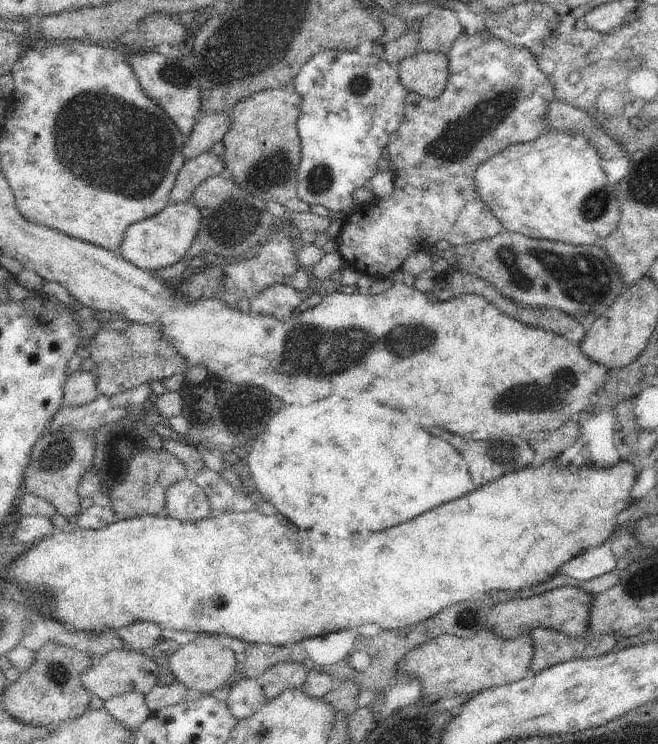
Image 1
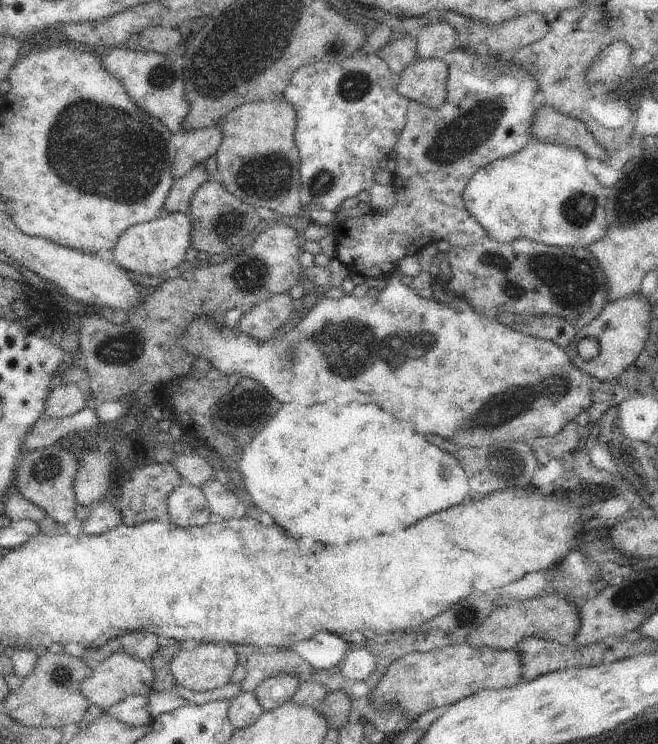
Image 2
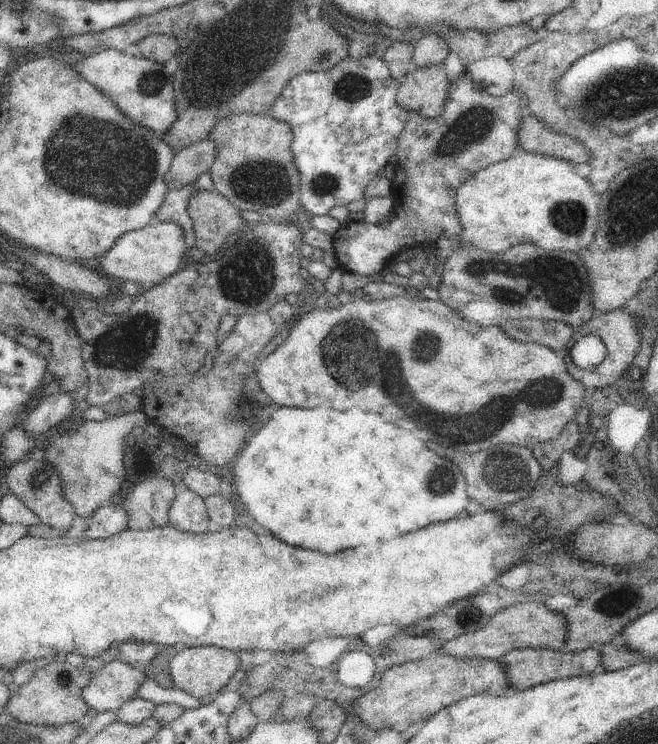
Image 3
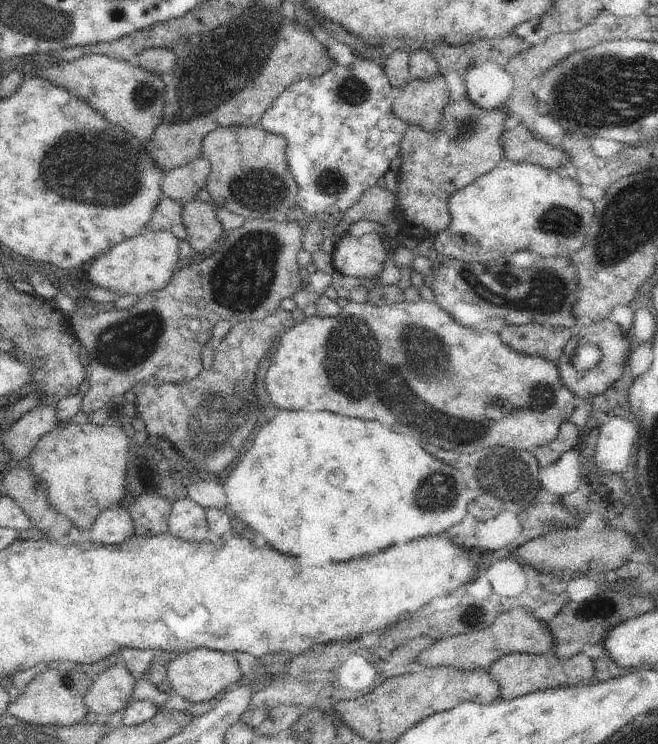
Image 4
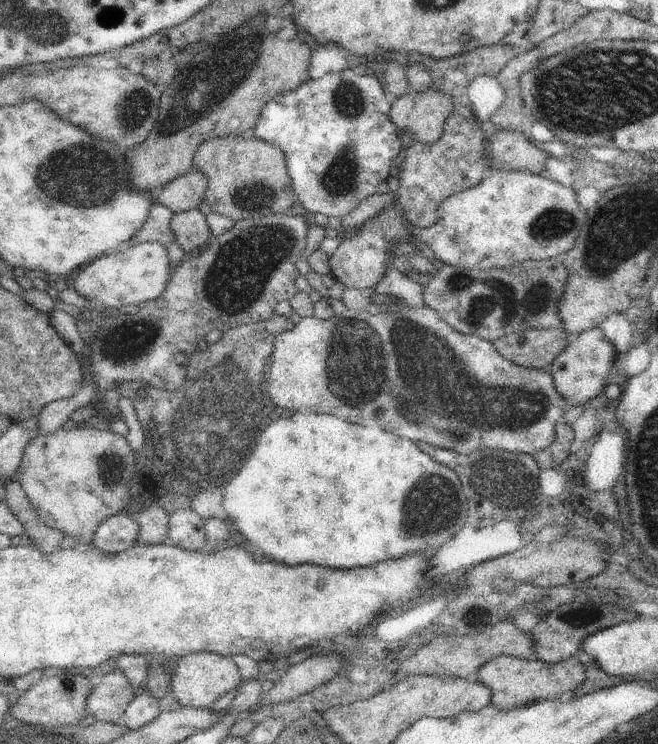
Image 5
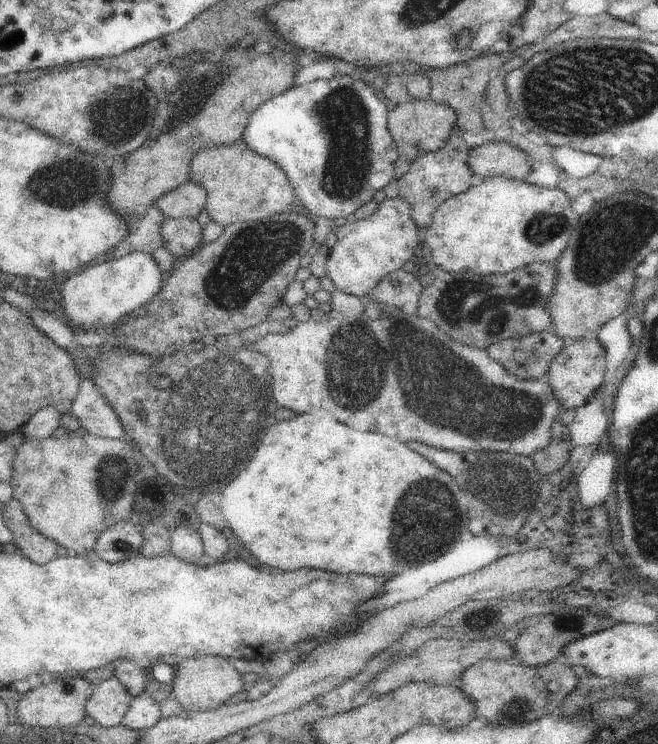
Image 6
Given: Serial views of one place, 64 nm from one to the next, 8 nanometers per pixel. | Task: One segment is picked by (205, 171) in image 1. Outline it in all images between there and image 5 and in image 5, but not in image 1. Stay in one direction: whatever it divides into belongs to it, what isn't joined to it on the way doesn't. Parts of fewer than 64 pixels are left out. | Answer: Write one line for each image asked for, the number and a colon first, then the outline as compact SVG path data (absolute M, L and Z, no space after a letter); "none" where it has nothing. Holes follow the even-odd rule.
2: M195 164L183 178L175 180L169 190L169 196L161 208L161 214L189 214L189 202L195 190L209 178L205 164Z
3: M193 184L167 192L163 204L155 214L155 222L179 222L179 226L185 232L185 256L189 256L191 248L195 248L195 232L193 232L191 218L187 214L187 206L193 194L195 194Z
4: M165 198L157 204L157 208L151 214L151 220L145 226L151 232L165 232L169 230L175 234L181 242L187 240L187 226L183 222L183 204L173 198Z
5: M153 202L151 210L149 210L149 218L145 220L145 224L127 242L119 244L119 250L131 248L135 244L145 244L145 242L161 242L161 244L175 242L177 234L173 230L173 216L175 216L173 210L169 210L163 204Z

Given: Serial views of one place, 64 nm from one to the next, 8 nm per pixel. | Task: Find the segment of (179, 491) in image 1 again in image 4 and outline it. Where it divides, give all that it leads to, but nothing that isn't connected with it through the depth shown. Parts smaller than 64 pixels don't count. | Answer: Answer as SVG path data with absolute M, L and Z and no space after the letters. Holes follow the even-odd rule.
M177 498L169 512L169 532L181 540L203 542L209 538L209 528L205 522L205 508L201 508L191 498Z

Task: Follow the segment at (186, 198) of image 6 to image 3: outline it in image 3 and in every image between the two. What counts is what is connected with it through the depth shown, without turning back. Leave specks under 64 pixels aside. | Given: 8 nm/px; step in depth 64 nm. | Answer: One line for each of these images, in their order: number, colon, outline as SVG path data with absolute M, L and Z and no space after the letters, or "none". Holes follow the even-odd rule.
3: M211 132L207 138L179 150L173 156L173 162L163 178L167 184L167 190L177 190L187 184L193 184L205 170L211 168L213 160L217 156L217 144L211 138Z
4: M199 150L195 160L187 162L185 166L169 170L159 184L161 200L173 198L173 200L179 200L183 206L187 206L197 196L197 190L207 186L209 166L211 166L209 160Z
5: M191 168L183 176L171 180L167 186L161 186L163 190L155 198L157 204L167 206L175 214L195 210L197 204L205 198L207 190L207 178L199 168Z

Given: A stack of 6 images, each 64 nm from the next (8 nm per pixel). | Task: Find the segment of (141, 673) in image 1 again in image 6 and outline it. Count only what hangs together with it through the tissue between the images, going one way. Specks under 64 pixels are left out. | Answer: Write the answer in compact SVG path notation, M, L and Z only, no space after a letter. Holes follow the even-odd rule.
M109 672L95 682L95 692L89 696L85 712L95 720L95 724L115 728L121 724L131 702L133 696L127 692L121 680Z

